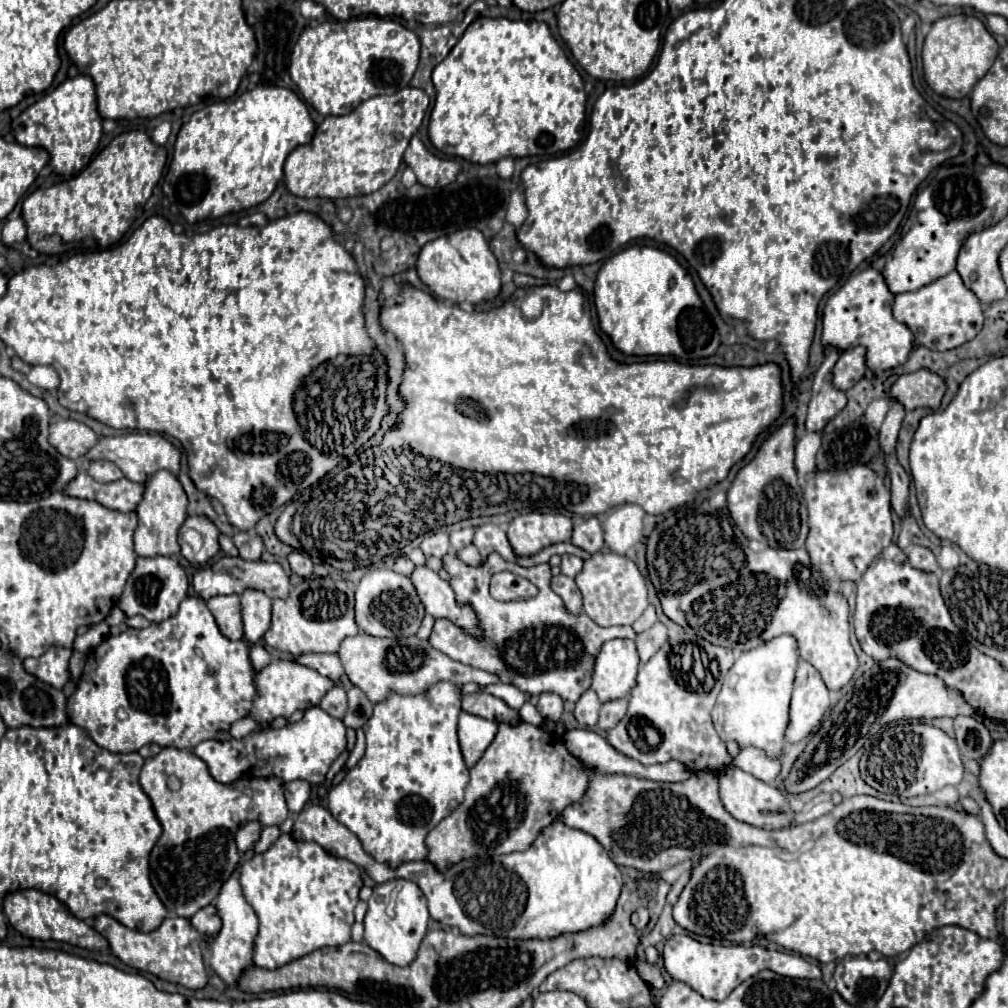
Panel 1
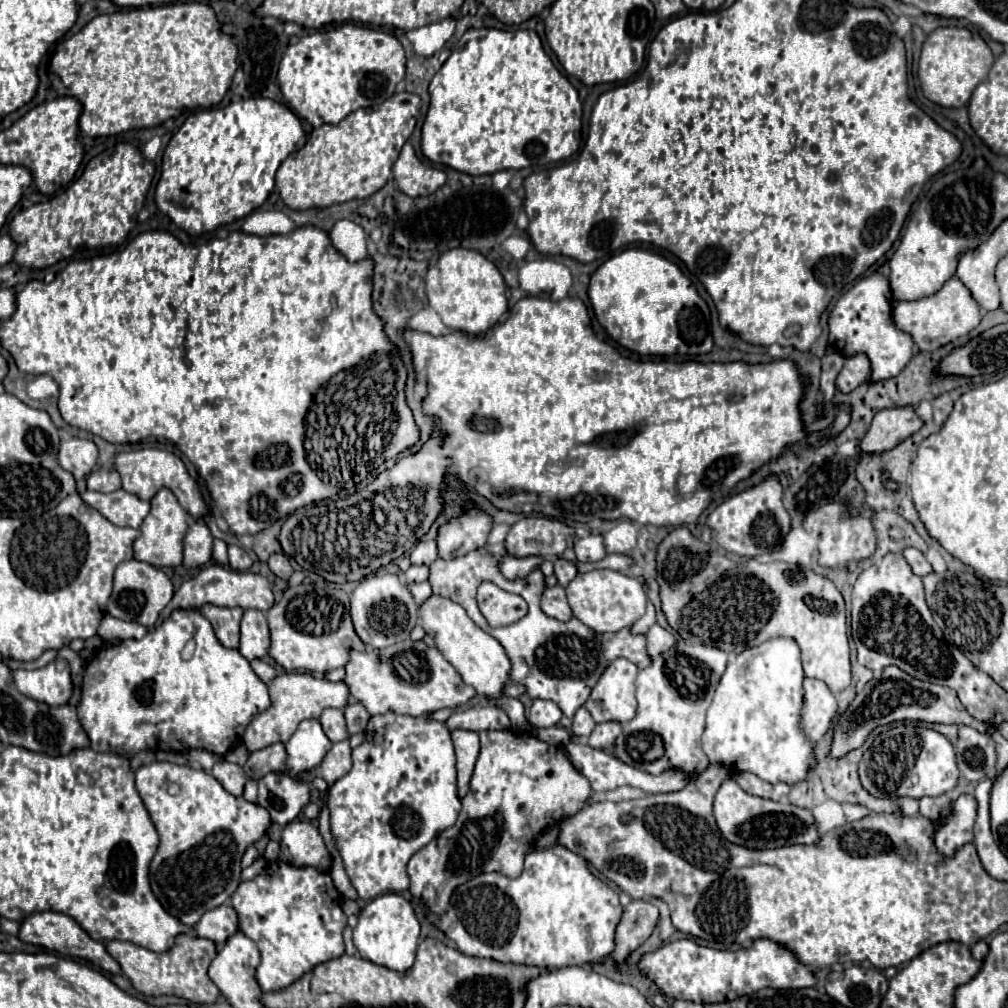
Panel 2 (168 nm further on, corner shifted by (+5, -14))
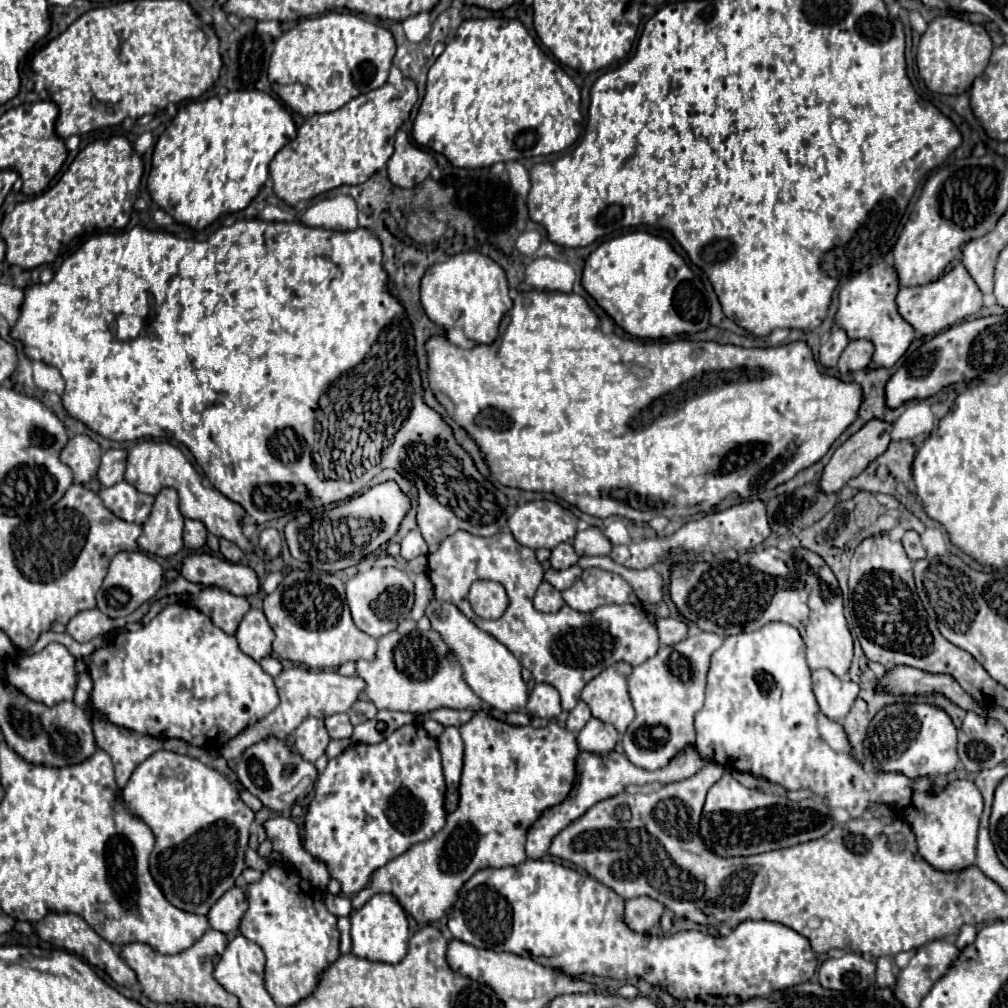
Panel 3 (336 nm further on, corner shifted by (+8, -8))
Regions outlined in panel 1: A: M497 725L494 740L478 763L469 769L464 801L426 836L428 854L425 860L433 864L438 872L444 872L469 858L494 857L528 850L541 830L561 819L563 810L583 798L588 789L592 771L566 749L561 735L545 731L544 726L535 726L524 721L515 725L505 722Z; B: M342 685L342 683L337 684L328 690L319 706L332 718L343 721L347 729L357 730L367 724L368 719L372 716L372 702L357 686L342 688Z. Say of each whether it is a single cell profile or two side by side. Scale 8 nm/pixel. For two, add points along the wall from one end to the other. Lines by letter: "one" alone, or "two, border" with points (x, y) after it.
A: one
B: two, border (347, 688), (346, 710), (342, 718), (343, 720)

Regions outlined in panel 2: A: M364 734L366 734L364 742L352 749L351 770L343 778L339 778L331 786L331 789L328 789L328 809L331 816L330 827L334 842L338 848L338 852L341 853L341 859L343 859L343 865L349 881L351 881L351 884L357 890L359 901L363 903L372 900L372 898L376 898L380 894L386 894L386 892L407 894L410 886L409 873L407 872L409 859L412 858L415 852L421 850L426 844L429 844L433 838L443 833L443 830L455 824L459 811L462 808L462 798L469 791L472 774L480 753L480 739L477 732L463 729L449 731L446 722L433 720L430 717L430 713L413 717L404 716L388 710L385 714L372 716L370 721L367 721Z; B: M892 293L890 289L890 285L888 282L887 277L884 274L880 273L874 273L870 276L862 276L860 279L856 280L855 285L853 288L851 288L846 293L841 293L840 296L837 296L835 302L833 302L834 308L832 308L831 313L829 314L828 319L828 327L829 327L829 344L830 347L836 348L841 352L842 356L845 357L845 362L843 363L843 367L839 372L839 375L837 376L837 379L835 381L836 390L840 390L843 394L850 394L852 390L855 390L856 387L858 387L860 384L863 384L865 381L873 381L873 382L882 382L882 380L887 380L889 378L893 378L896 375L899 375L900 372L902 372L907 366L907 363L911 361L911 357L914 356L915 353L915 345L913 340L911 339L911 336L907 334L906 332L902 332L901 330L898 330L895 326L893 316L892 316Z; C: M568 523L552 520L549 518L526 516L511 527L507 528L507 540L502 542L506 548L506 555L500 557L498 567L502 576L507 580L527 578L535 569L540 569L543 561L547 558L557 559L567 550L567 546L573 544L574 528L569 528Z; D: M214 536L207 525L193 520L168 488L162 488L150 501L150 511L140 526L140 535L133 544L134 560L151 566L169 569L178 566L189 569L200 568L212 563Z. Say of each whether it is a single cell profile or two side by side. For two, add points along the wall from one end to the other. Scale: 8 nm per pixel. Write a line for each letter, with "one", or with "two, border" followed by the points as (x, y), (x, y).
A: two, border (451, 731), (450, 735), (455, 756), (456, 785), (458, 795), (461, 798)
B: two, border (845, 357), (861, 352), (869, 361), (869, 379)
C: two, border (506, 555), (525, 557), (535, 554), (546, 558)
D: two, border (192, 519), (182, 537), (181, 567)

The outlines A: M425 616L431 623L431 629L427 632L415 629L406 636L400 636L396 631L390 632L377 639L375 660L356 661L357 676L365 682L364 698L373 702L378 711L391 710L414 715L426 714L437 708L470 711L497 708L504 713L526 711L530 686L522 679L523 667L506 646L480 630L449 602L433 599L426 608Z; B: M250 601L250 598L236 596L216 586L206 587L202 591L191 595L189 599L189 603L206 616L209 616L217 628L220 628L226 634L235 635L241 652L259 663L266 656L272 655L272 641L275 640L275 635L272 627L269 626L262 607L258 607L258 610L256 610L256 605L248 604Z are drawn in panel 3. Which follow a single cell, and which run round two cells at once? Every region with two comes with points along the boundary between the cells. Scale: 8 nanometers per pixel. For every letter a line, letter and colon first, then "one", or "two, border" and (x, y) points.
A: two, border (431, 629), (433, 628), (440, 635), (455, 655), (460, 664), (463, 679), (488, 707)
B: two, border (252, 604), (237, 625), (235, 634)

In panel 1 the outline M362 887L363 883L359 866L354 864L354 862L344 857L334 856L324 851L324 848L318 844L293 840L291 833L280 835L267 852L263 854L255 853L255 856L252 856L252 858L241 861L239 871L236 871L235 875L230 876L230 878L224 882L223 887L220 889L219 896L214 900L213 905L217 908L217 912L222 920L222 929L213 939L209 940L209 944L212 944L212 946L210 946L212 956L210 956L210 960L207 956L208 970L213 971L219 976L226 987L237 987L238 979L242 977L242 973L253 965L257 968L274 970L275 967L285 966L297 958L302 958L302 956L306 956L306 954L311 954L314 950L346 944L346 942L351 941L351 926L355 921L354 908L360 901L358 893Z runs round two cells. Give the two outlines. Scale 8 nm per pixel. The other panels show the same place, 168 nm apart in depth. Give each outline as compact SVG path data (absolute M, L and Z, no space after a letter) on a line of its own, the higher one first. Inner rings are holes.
M289 833L280 835L267 852L241 861L239 879L242 894L259 920L253 950L257 968L274 970L314 950L351 941L354 908L363 887L354 862L334 856L318 844L293 840Z
M239 871L230 876L220 889L219 896L214 900L213 905L222 920L222 929L218 934L209 940L212 956L207 956L208 970L213 971L223 980L226 987L237 987L238 979L242 973L253 966L254 941L259 932L259 920L252 906L246 902L240 887Z

